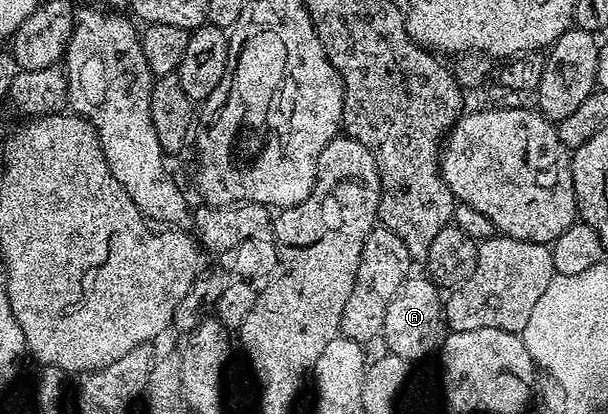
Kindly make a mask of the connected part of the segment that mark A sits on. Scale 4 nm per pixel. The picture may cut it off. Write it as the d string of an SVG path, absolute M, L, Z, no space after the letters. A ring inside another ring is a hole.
M407 277L388 304L380 337L389 353L419 360L425 354L433 355L444 338L444 302L441 297L438 299L440 290L429 277L414 277Z

